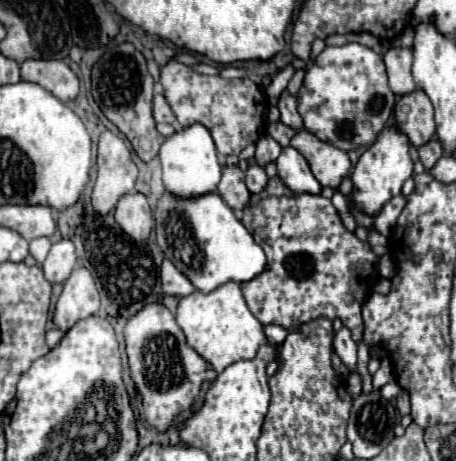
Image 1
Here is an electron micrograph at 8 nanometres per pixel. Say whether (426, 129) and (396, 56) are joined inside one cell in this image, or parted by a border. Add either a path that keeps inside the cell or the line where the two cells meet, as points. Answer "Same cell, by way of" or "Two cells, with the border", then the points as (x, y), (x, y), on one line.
Two cells, with the border (398, 97), (408, 95), (408, 93), (413, 93), (417, 88)

